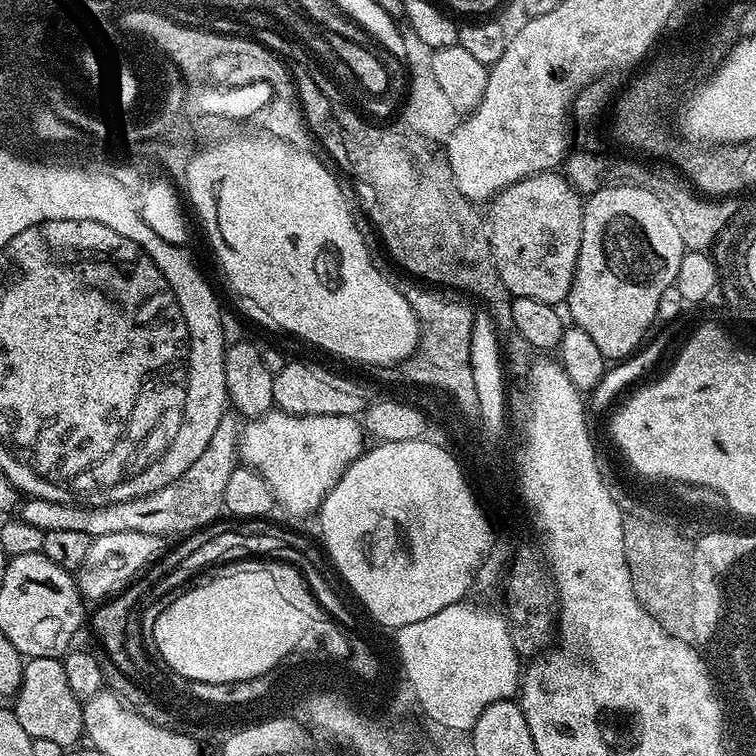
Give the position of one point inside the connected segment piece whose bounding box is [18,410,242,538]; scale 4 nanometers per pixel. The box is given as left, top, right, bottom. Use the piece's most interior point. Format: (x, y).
(194, 500)

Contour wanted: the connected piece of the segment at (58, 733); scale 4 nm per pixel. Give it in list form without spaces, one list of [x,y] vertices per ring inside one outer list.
[[[31,658],[24,665],[20,686],[14,693],[14,711],[18,722],[22,722],[22,730],[30,734],[33,740],[47,738],[58,742],[65,750],[81,743],[84,736],[84,710],[82,702],[70,690],[70,682],[66,682],[66,670],[63,659]]]

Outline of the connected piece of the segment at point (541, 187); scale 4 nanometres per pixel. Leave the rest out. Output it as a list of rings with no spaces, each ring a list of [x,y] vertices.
[[[553,170],[550,172],[540,172],[536,176],[528,176],[525,180],[519,180],[514,182],[509,188],[503,188],[501,192],[497,192],[490,201],[490,207],[488,216],[486,212],[486,231],[488,233],[488,241],[492,247],[492,260],[496,264],[498,274],[502,278],[502,282],[506,286],[506,290],[513,297],[521,296],[522,298],[534,298],[538,302],[546,302],[553,306],[560,306],[567,301],[568,291],[572,285],[572,279],[574,278],[574,270],[576,269],[576,263],[578,262],[578,254],[580,253],[580,247],[582,246],[582,222],[584,221],[584,204],[582,198],[576,194],[575,190],[568,185],[567,180],[559,176],[559,171]]]

